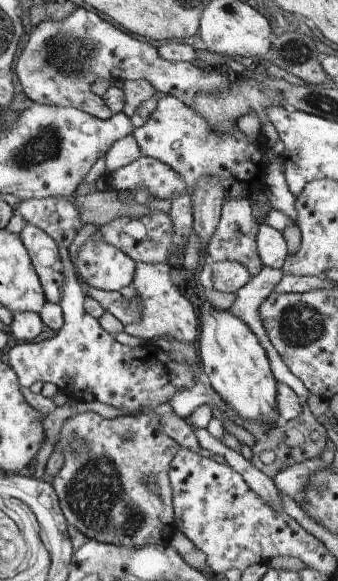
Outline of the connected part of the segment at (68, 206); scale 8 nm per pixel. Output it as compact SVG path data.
M63 197L25 199L16 213L43 230L59 247L68 248L83 226L78 209Z

